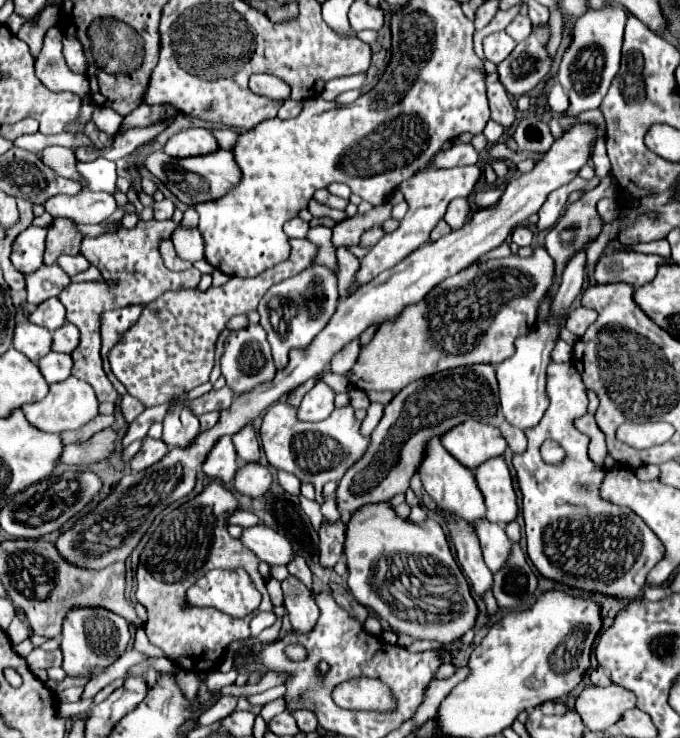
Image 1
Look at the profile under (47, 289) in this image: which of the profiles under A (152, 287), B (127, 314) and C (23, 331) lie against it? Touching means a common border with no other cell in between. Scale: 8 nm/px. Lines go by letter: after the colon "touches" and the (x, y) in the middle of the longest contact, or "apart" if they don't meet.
A: touches (63, 269)
B: apart
C: apart

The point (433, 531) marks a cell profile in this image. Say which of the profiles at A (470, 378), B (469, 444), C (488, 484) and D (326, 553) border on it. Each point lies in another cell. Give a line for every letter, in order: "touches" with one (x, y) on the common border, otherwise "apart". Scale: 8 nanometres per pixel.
A: touches (364, 505)
B: apart
C: apart
D: touches (343, 540)

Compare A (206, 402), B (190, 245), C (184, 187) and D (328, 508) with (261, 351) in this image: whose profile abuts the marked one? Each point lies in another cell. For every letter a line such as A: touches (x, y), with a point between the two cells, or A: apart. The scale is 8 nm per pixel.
A: touches (231, 389)
B: apart
C: apart
D: apart

